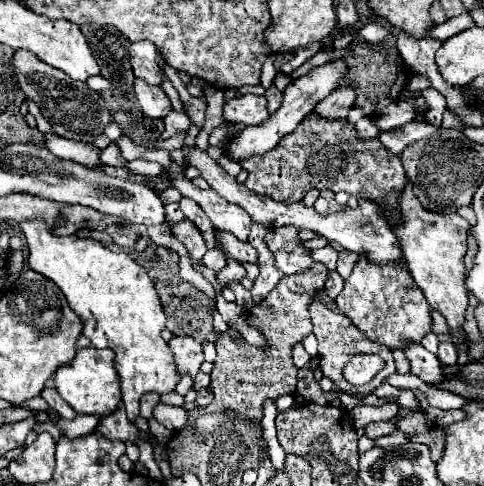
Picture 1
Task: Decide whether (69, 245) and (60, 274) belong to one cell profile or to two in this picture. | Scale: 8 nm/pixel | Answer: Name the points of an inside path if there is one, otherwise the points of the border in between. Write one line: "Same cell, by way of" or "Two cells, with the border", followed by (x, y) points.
Same cell, by way of (73, 263)

